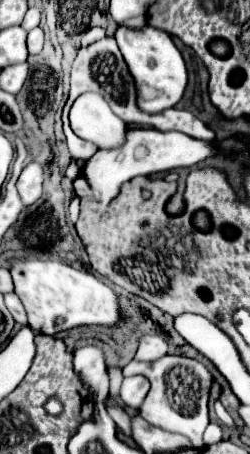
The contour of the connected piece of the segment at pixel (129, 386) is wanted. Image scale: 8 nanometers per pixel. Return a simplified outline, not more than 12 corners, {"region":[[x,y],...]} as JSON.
{"region":[[125,377],[121,401],[139,409],[149,391],[147,377]]}

